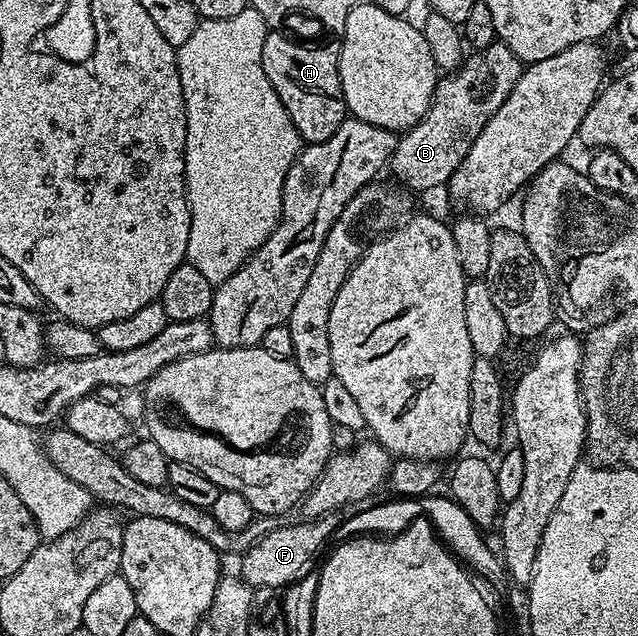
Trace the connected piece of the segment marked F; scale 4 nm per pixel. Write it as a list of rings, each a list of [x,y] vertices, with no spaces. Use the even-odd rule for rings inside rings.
[[[326,513],[320,519],[301,519],[298,525],[281,525],[278,529],[277,526],[270,528],[268,533],[264,533],[255,544],[240,554],[240,577],[257,591],[261,591],[261,589],[284,590],[294,581],[314,572],[315,566],[322,556],[321,548],[324,547],[328,537],[334,536],[338,524],[337,513]]]

